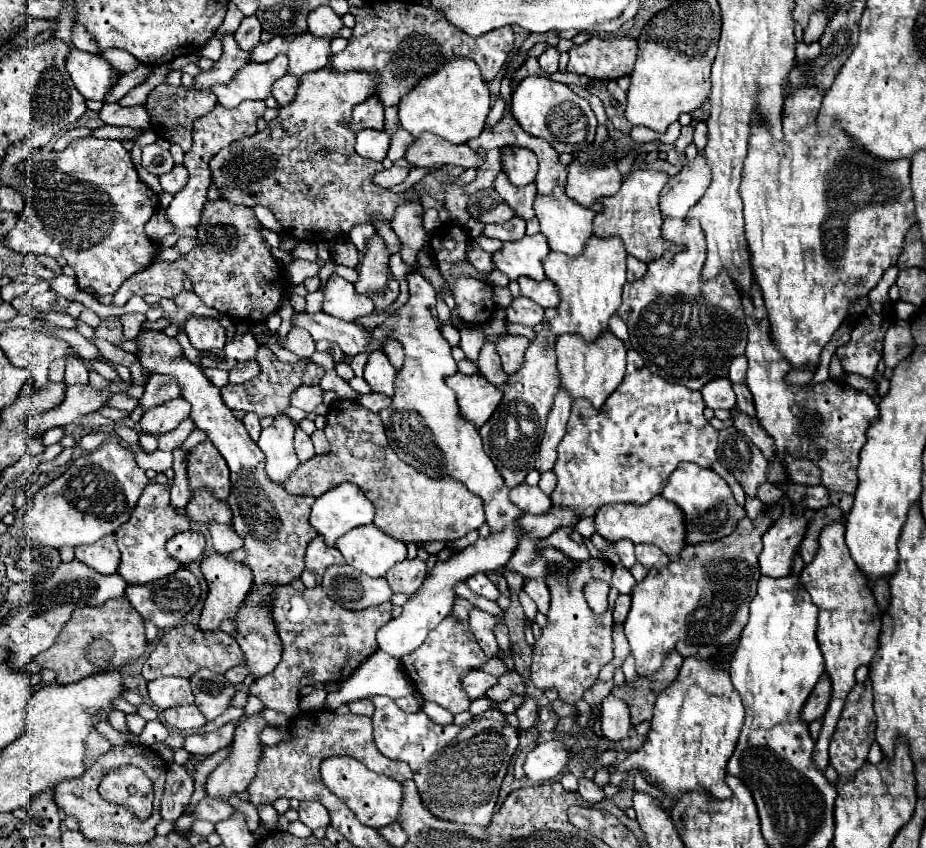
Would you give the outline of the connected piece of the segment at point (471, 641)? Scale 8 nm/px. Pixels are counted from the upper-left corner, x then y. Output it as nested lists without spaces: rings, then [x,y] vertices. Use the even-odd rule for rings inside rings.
[[[447,615],[439,623],[439,627],[427,635],[425,643],[419,649],[415,649],[411,655],[405,655],[401,663],[407,677],[411,679],[411,683],[425,701],[435,701],[447,711],[457,715],[467,711],[471,705],[471,699],[467,699],[467,693],[461,687],[463,675],[467,675],[467,671],[483,667],[487,659],[475,637],[467,631],[467,627],[461,621],[457,621],[453,615]]]

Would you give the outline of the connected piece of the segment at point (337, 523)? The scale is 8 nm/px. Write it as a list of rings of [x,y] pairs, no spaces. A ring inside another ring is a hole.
[[[343,483],[315,499],[311,509],[311,525],[325,537],[327,547],[333,547],[343,533],[353,527],[373,523],[373,515],[373,505],[365,499],[359,487]]]

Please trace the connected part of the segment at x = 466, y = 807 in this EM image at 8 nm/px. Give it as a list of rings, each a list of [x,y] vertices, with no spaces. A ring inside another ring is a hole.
[[[387,697],[369,699],[375,705],[373,733],[377,749],[389,757],[409,763],[423,805],[437,819],[487,827],[497,803],[501,781],[519,745],[519,733],[507,725],[497,709],[477,715],[467,725],[437,725],[423,711],[405,713]]]

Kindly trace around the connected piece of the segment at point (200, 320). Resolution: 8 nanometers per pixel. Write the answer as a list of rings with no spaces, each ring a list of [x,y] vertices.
[[[189,317],[185,321],[185,333],[191,345],[199,351],[223,349],[225,347],[225,327],[217,319],[209,317]]]

